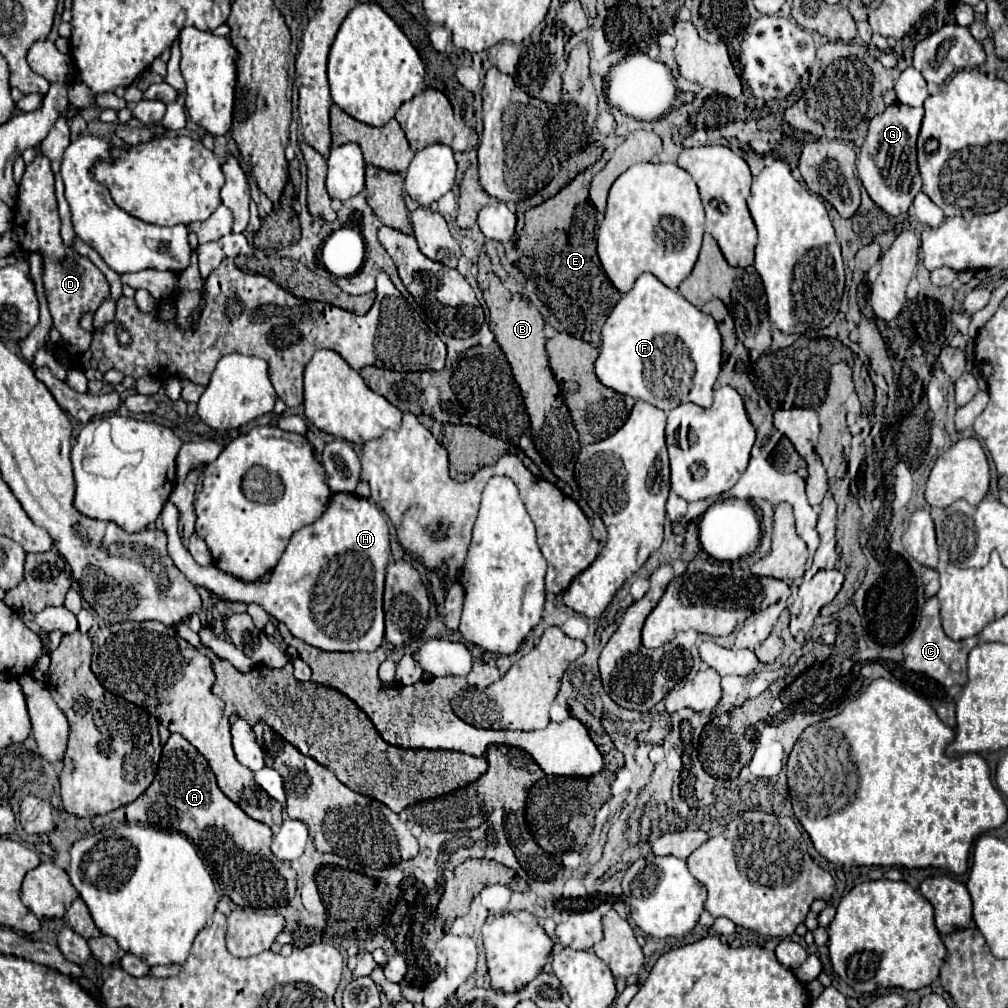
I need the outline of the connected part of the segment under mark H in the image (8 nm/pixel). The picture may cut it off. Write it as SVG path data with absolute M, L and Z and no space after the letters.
M335 493L329 501L327 511L311 525L299 529L293 533L283 557L279 559L277 567L271 571L269 581L253 581L245 583L235 579L233 575L211 567L201 567L195 563L191 553L185 549L183 539L177 531L177 519L179 511L171 501L163 507L163 527L169 539L169 555L175 561L177 569L183 571L183 575L199 585L215 593L217 597L225 601L241 601L241 603L257 603L261 605L269 615L273 615L277 621L285 623L289 633L313 647L319 647L323 651L375 651L381 647L385 639L385 617L383 617L383 583L385 583L385 567L389 561L389 525L381 509L371 503L369 499L351 495L351 493Z

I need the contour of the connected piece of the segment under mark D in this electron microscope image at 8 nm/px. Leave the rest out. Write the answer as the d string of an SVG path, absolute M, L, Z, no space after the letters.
M37 155L31 165L25 167L21 185L19 185L19 197L17 197L17 209L15 209L15 227L17 241L23 251L27 253L41 253L43 257L43 287L47 293L47 305L53 317L55 329L63 337L63 347L71 355L85 353L91 345L91 333L83 331L79 321L85 313L95 313L99 305L109 299L109 283L105 275L91 263L91 259L81 257L73 247L65 245L59 235L59 215L57 215L57 201L55 201L55 185L53 185L53 171L51 163L45 155Z

